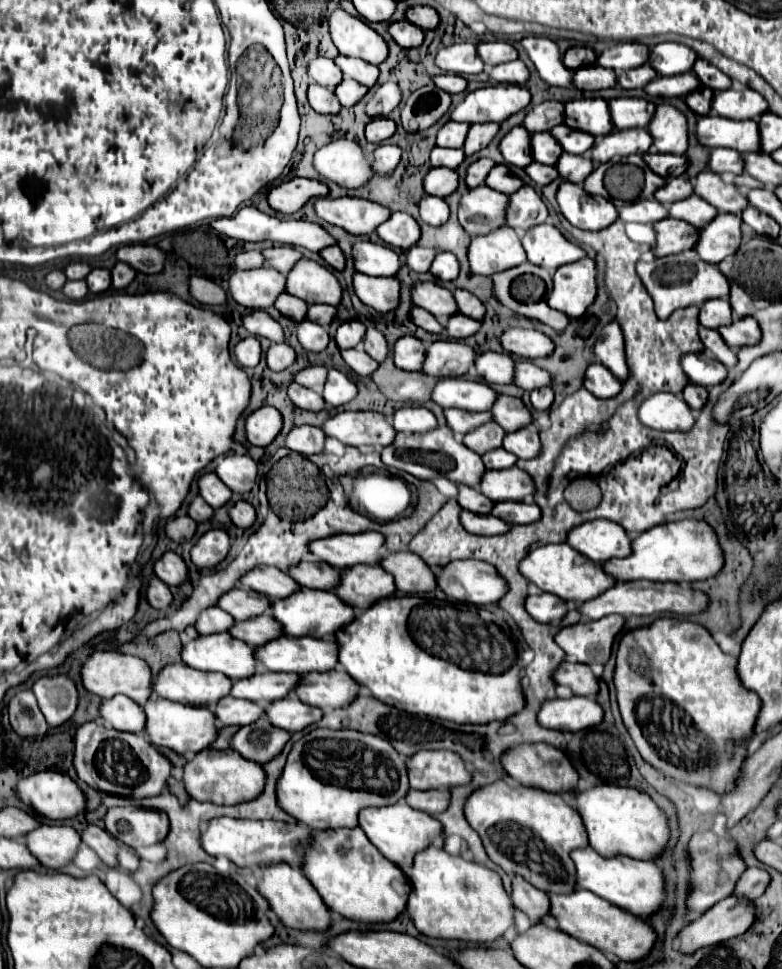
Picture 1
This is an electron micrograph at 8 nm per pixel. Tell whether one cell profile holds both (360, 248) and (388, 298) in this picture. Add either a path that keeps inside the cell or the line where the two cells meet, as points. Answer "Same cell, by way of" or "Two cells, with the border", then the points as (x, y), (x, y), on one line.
Two cells, with the border (357, 272), (364, 273), (365, 275), (370, 275), (373, 277), (398, 276)

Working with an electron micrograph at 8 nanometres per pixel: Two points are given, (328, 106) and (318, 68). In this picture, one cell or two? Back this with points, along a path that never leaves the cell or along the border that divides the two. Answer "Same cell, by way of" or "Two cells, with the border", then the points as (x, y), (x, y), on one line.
Two cells, with the border (312, 82), (318, 83), (323, 87), (328, 87), (329, 89), (335, 90)

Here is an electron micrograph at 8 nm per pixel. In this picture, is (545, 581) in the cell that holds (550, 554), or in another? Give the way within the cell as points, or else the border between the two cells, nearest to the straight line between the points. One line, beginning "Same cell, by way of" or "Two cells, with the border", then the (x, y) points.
Same cell, by way of (549, 579)

